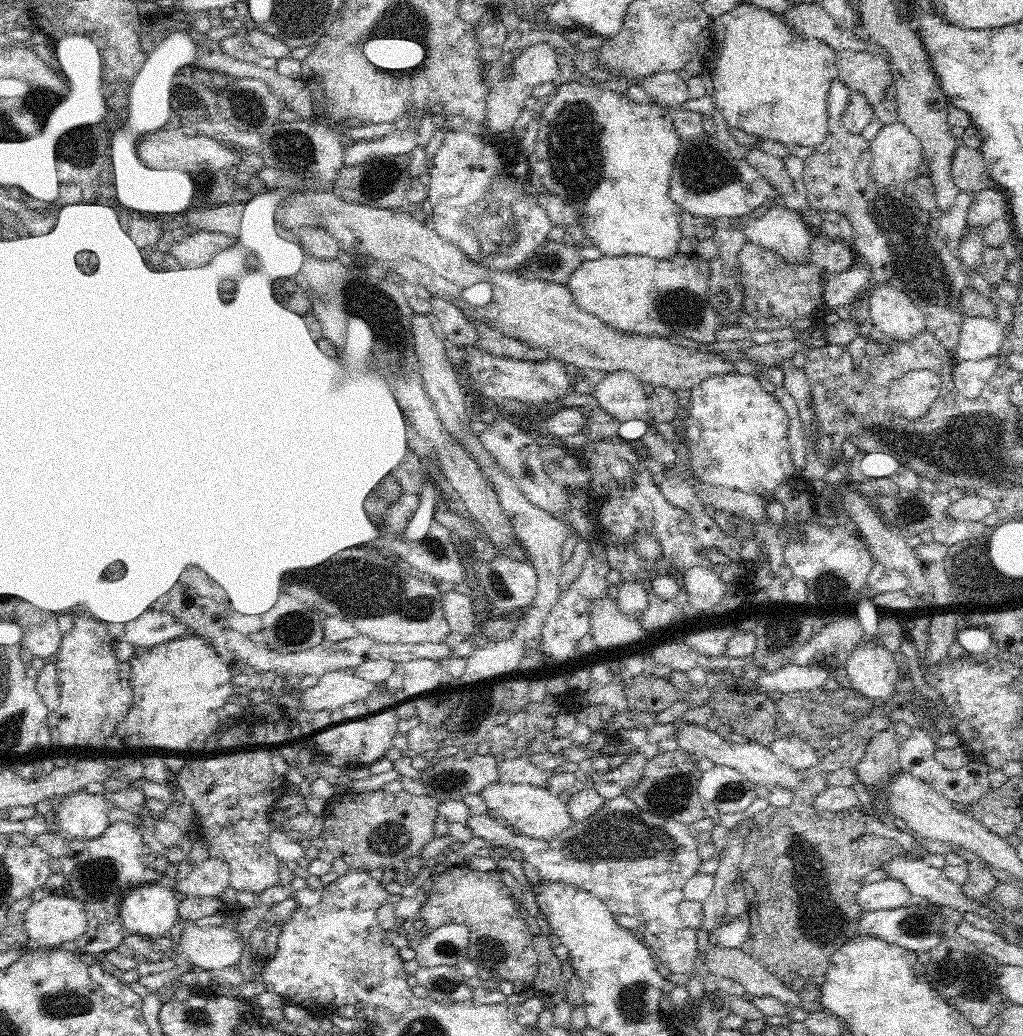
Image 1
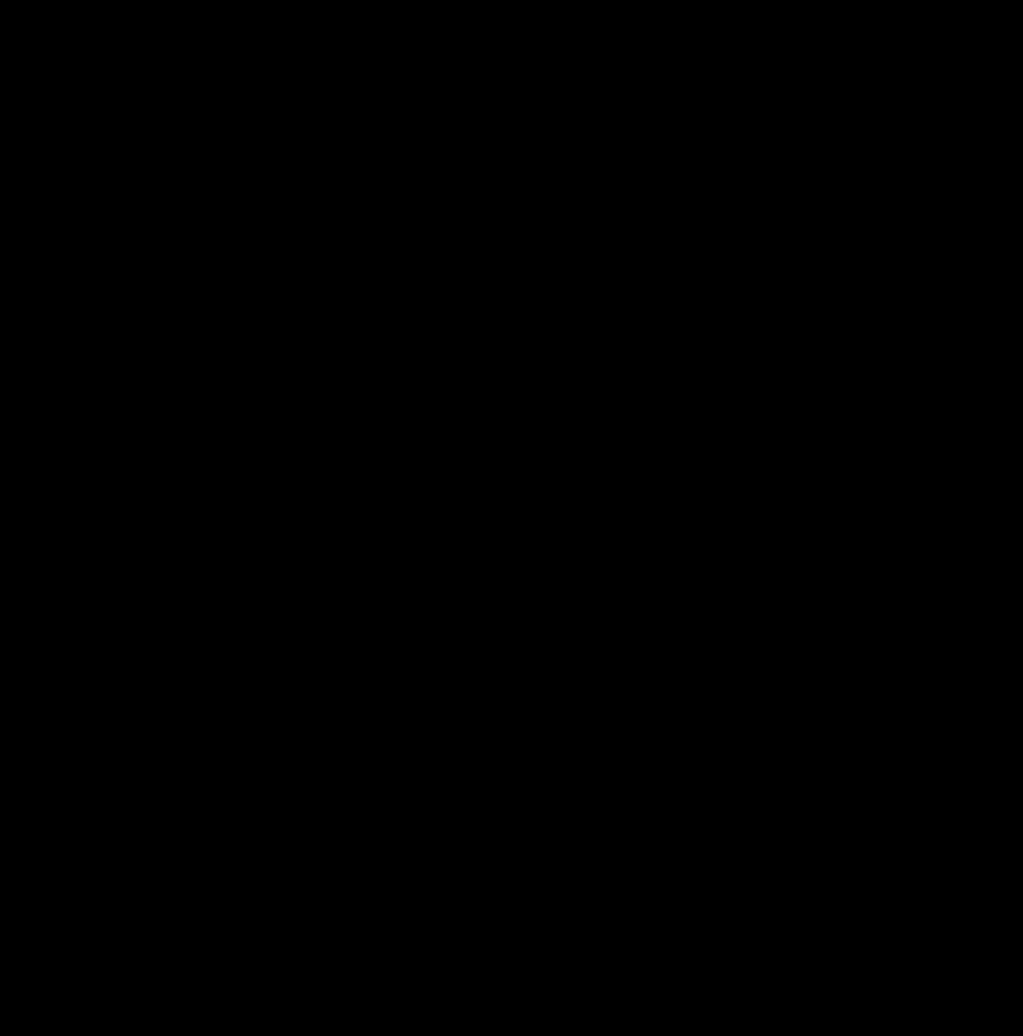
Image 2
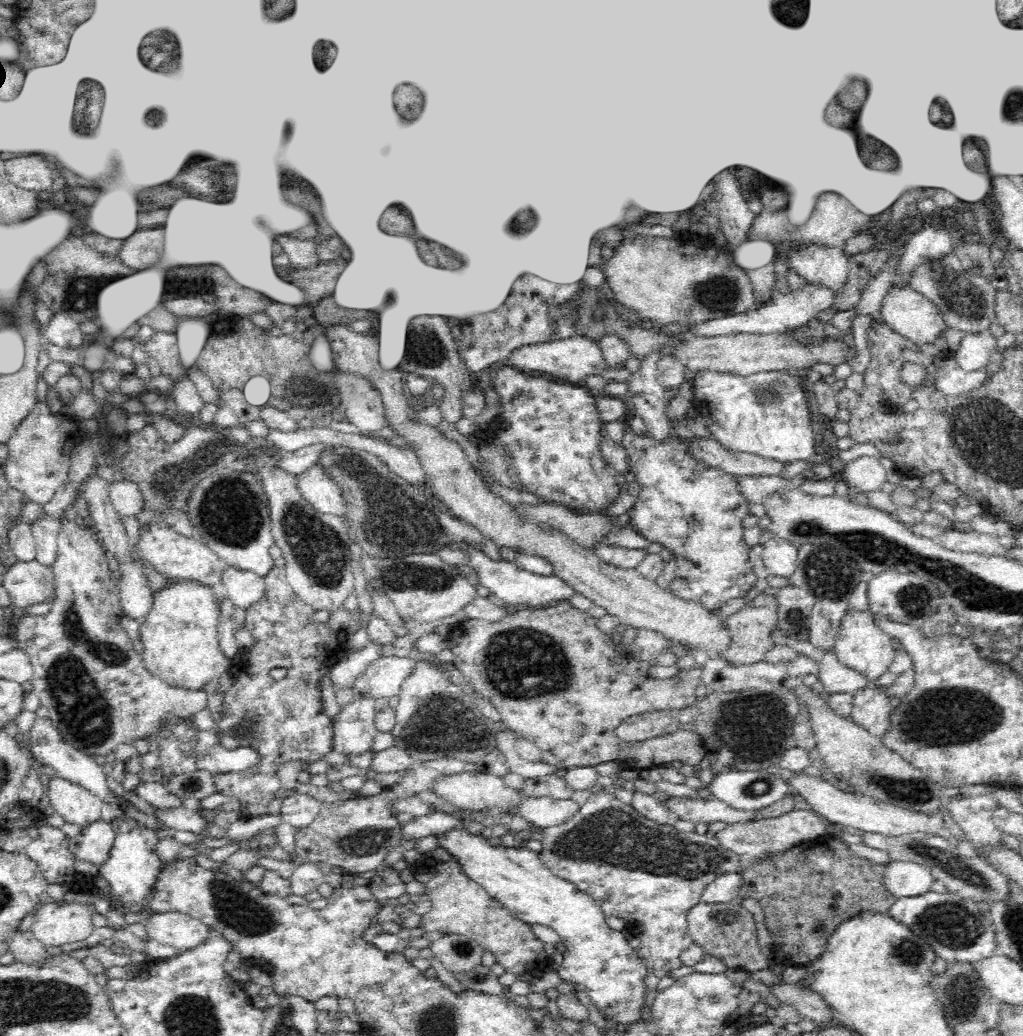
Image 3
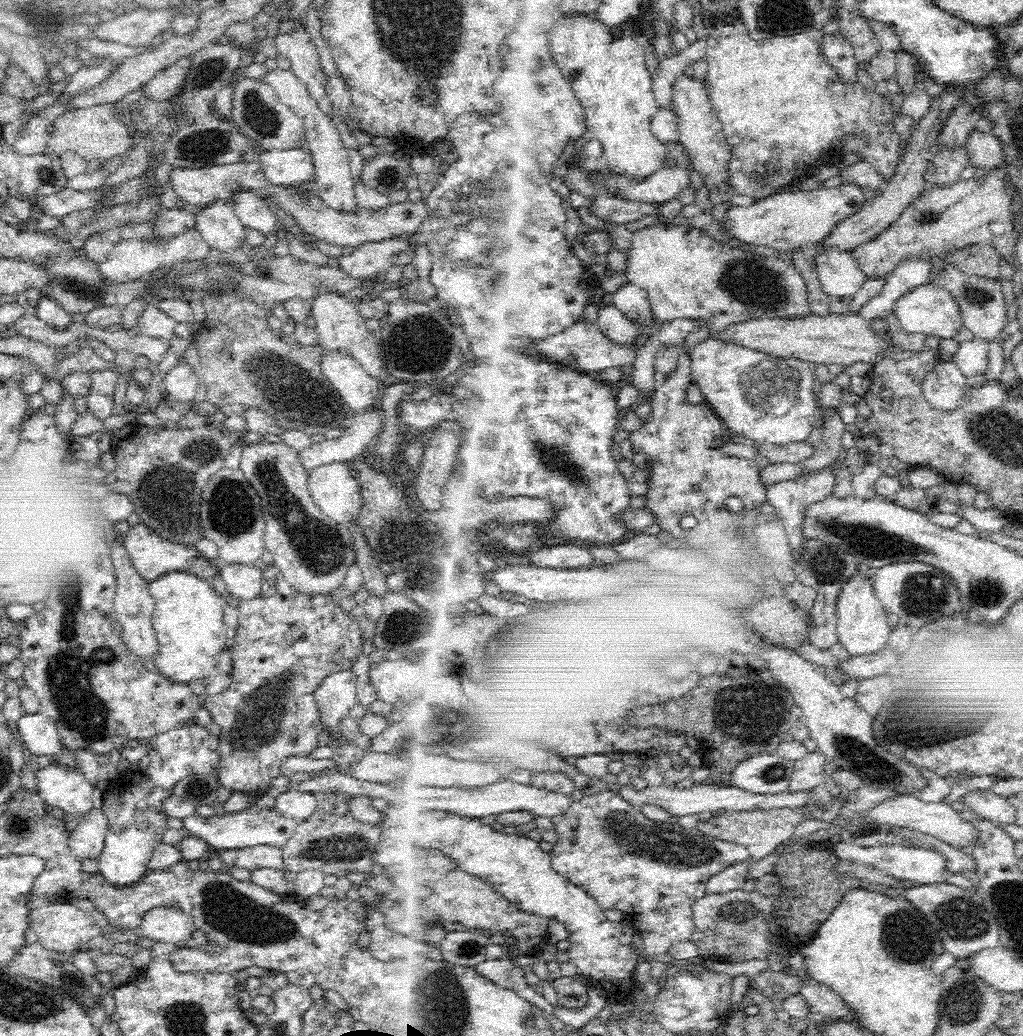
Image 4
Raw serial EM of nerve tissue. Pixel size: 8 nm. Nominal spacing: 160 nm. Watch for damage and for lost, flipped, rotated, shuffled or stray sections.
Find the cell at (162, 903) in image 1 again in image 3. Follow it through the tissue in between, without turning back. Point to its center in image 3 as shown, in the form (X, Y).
(133, 868)

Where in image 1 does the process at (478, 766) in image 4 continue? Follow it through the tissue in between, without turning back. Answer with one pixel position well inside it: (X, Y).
(535, 814)

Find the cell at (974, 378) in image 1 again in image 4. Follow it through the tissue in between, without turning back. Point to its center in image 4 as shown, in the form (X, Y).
(944, 387)

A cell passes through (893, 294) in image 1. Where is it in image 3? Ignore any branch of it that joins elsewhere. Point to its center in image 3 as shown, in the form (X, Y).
(905, 312)

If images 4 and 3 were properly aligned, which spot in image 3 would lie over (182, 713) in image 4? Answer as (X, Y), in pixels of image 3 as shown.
(183, 707)

